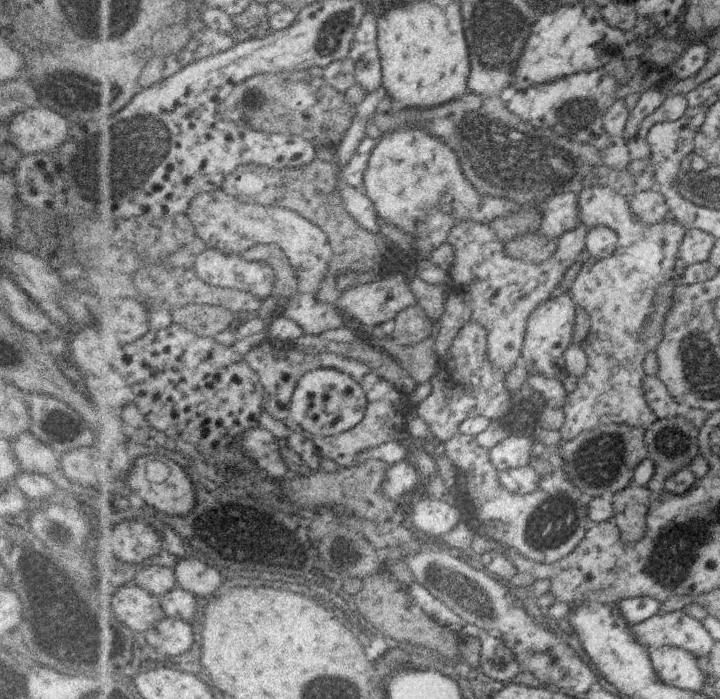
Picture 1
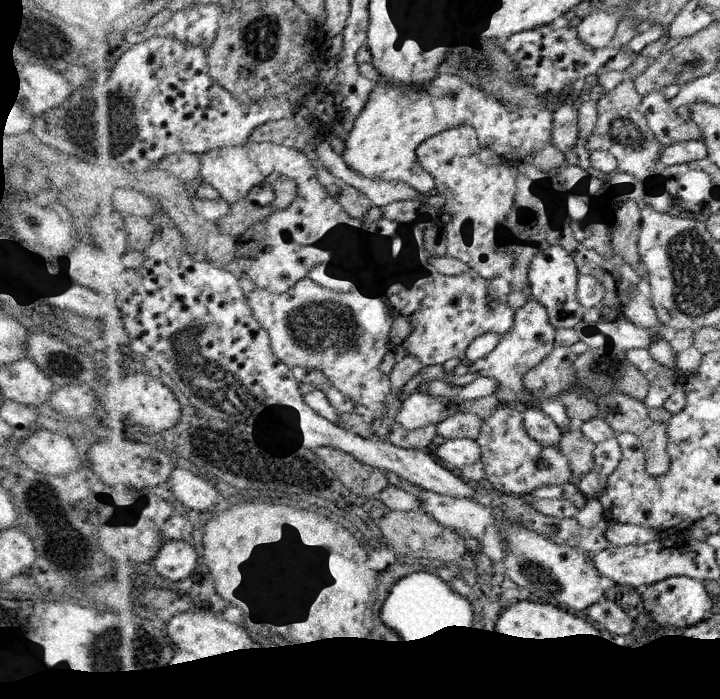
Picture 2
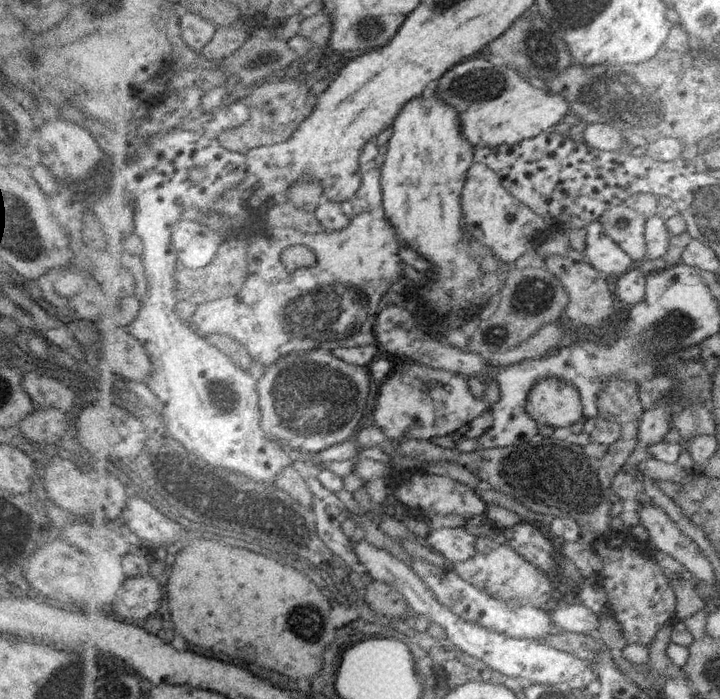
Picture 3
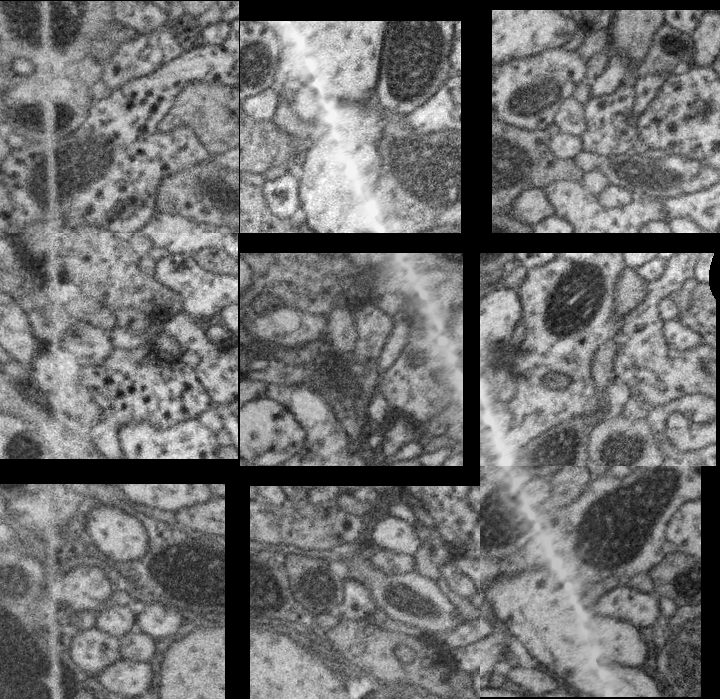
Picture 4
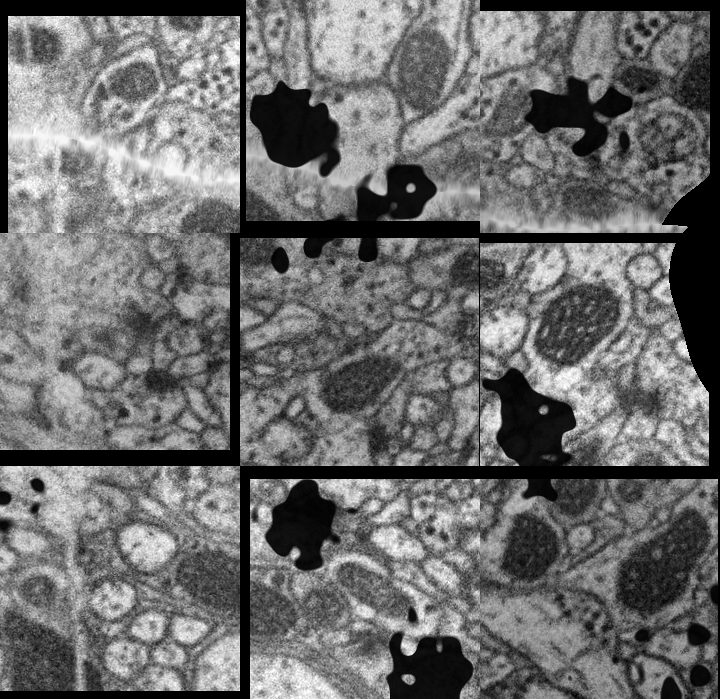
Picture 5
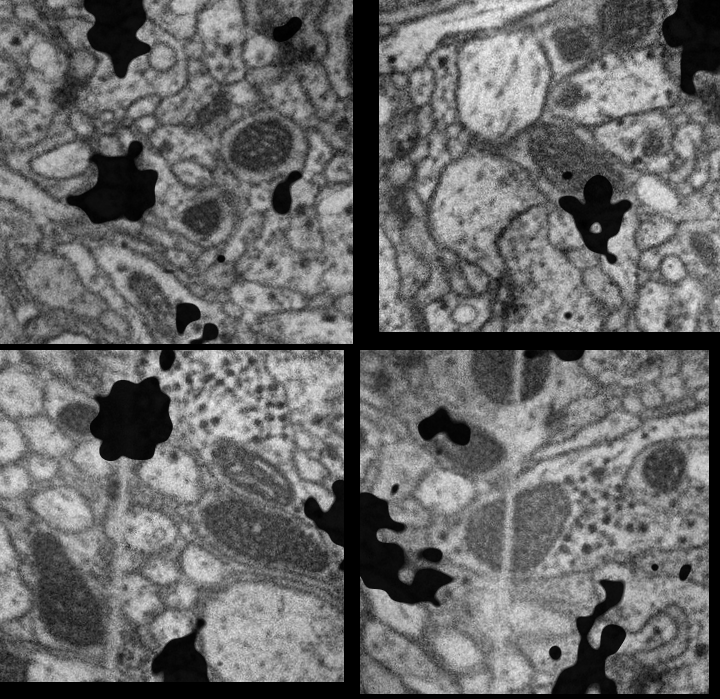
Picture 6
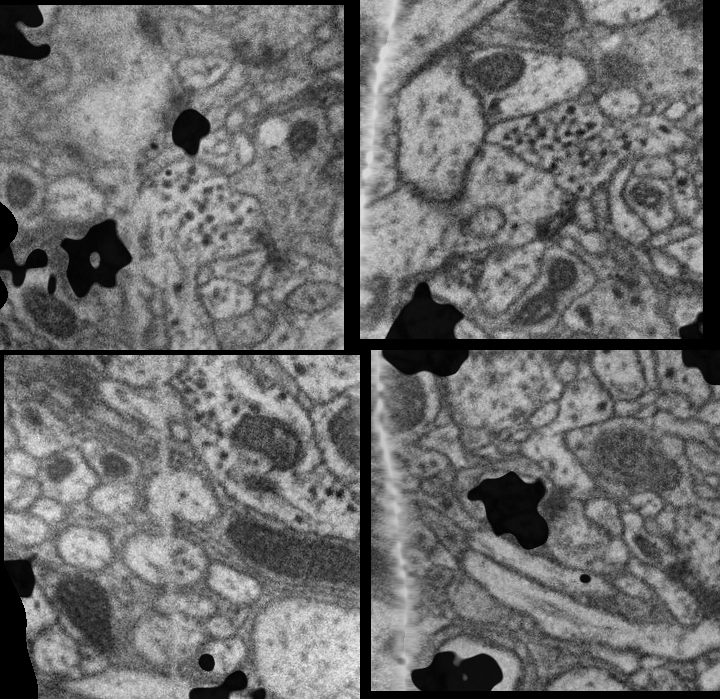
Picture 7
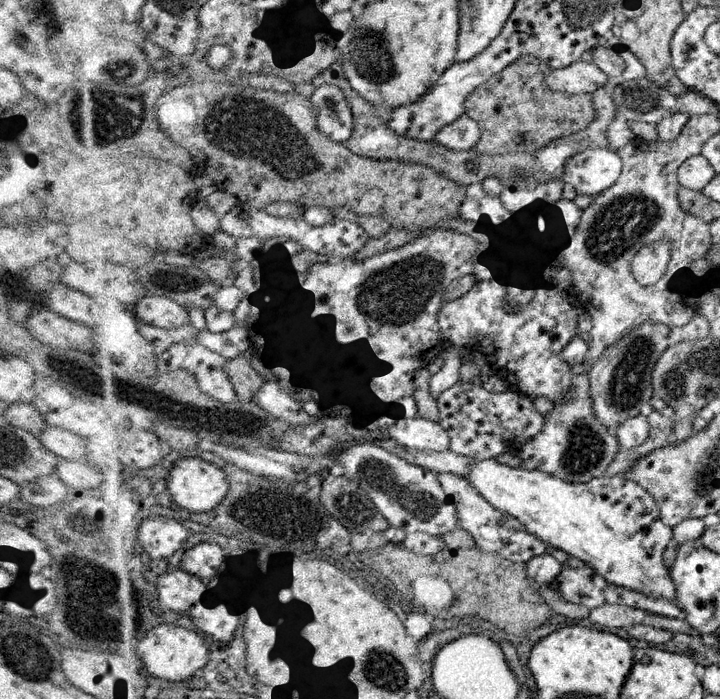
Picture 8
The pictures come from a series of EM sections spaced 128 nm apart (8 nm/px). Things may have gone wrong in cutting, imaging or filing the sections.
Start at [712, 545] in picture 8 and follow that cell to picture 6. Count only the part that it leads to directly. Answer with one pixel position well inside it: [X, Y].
[322, 327]

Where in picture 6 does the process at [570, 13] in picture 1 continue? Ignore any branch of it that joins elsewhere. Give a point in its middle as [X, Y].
[626, 83]

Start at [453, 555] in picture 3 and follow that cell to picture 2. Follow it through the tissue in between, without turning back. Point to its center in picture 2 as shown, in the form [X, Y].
[454, 454]

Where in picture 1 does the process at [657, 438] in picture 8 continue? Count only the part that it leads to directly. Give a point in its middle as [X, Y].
[632, 504]

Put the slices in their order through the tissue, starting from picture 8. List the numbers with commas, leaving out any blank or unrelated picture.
8, 5, 4, 1, 6, 2, 7, 3

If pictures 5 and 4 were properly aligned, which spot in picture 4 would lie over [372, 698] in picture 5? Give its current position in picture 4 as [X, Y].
[362, 682]

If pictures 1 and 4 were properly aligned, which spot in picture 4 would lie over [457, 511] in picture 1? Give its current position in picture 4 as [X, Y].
[428, 539]

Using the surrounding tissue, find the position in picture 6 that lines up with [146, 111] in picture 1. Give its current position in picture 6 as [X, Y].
[553, 471]

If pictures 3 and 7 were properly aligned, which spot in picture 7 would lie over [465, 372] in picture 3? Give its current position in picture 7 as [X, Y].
[527, 359]

